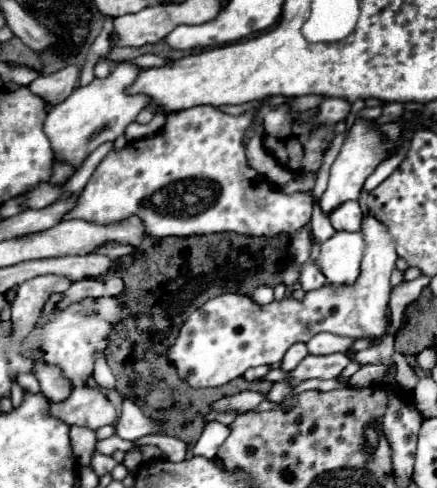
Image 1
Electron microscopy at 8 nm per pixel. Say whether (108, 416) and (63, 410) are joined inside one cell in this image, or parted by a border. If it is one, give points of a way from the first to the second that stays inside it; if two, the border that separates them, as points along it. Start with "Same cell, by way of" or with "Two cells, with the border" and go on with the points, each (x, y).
Same cell, by way of (81, 411)

